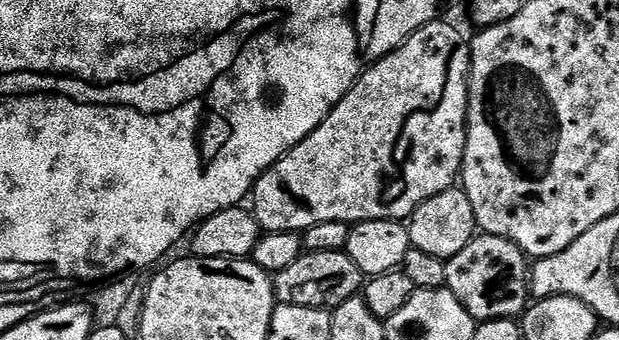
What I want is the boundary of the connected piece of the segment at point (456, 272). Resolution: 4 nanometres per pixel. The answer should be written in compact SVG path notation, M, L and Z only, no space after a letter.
M480 232L462 252L458 252L458 256L447 259L447 263L444 286L458 296L458 304L470 312L477 324L503 318L519 319L528 309L530 262L514 243Z

